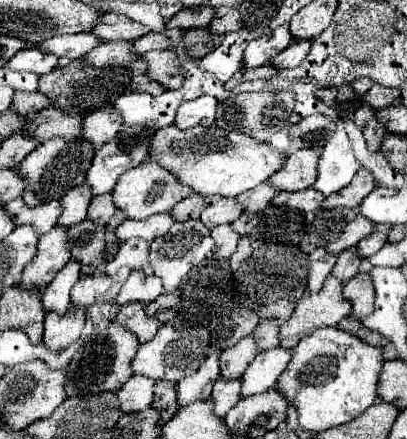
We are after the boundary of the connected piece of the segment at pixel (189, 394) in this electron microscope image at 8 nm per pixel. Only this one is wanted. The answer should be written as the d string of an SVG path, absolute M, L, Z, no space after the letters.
M219 351L213 352L194 375L178 383L178 405L186 407L194 401L208 401L214 381L220 376Z

